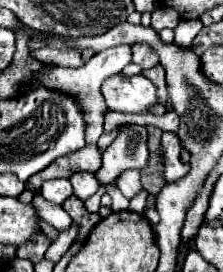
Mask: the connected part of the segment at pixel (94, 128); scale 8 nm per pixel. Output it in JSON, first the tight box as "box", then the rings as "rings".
{"box":[21,46,131,144],"rings":[[[115,46],[115,48],[107,48],[107,50],[101,50],[97,52],[87,64],[83,64],[81,68],[55,68],[53,72],[47,74],[35,74],[27,84],[23,84],[21,88],[27,90],[29,86],[49,86],[53,90],[61,90],[61,92],[67,92],[67,94],[73,94],[81,108],[83,108],[83,114],[85,114],[85,120],[87,120],[87,130],[85,130],[85,140],[87,144],[95,144],[99,140],[99,136],[103,134],[103,112],[105,112],[105,100],[103,100],[103,94],[99,92],[101,88],[101,82],[113,74],[119,74],[127,64],[131,62],[131,46]]]}

